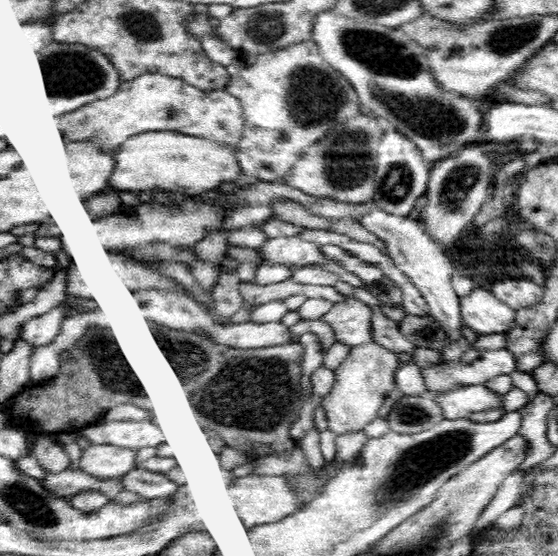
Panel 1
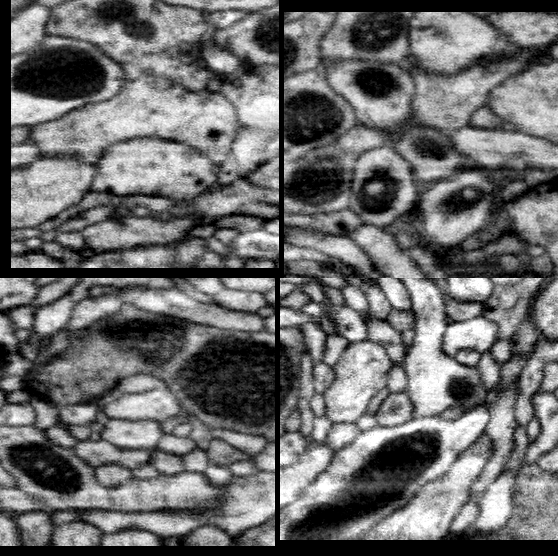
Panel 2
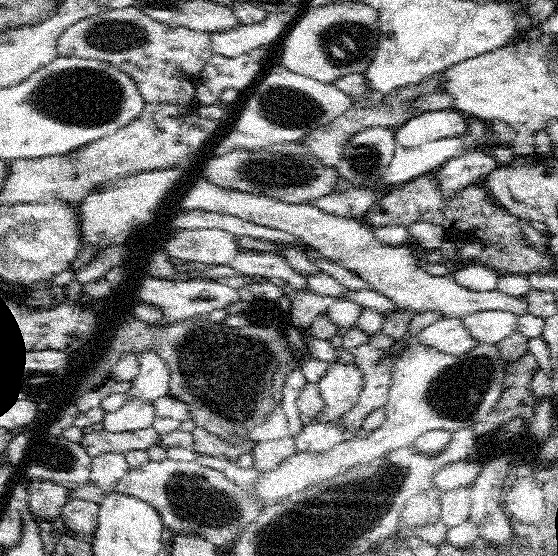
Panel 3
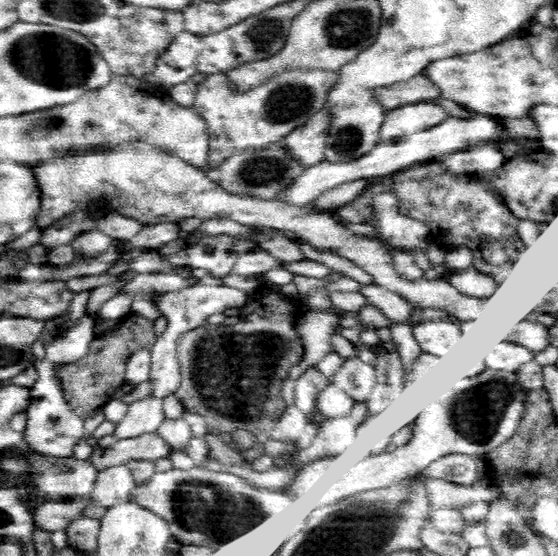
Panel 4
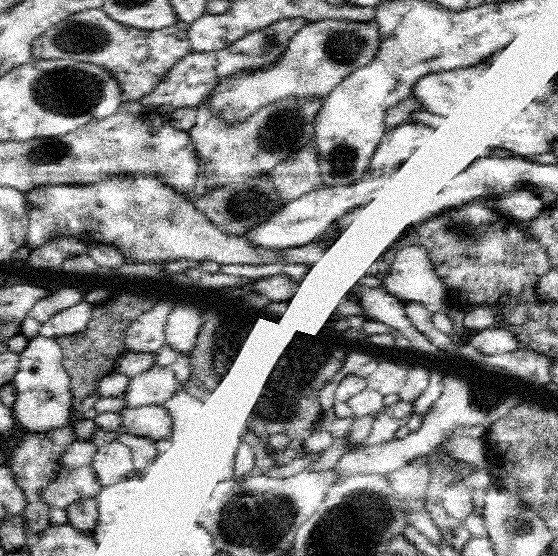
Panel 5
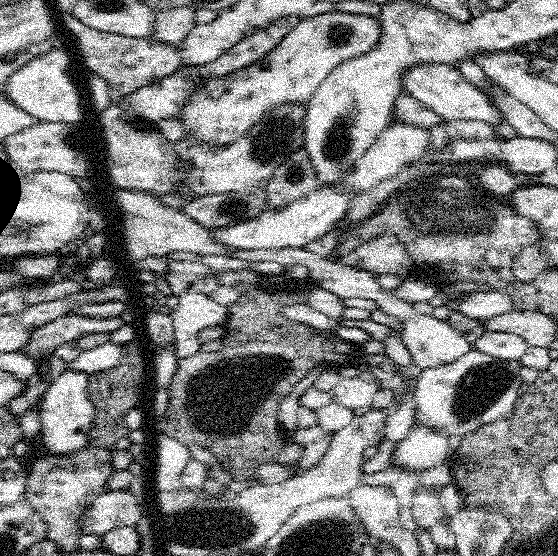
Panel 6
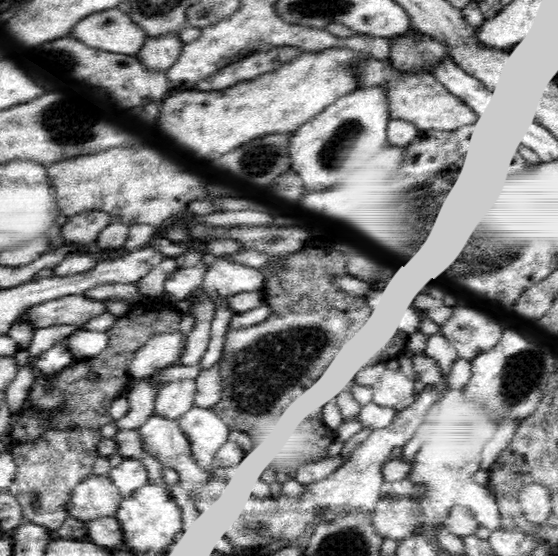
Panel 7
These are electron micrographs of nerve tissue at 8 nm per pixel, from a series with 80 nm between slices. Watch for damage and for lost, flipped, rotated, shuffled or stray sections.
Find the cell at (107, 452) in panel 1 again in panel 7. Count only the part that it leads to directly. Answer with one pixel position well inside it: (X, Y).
(177, 398)

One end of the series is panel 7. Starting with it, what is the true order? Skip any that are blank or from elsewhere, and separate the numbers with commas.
7, 6, 5, 4, 3, 2, 1

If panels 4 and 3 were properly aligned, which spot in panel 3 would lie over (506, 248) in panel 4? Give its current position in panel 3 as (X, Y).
(511, 246)

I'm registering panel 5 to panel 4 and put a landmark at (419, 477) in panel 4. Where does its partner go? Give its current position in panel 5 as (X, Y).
(427, 455)

